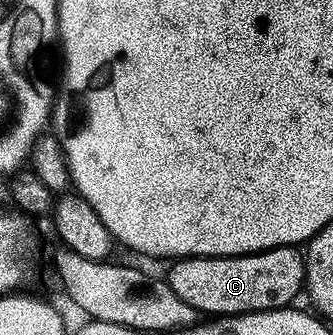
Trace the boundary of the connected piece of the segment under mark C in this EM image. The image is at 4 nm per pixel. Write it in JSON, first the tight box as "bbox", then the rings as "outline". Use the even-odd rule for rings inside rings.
{"bbox":[166,245,304,315],"outline":[[[283,245],[277,249],[268,249],[264,253],[247,253],[245,257],[182,257],[171,262],[172,270],[166,274],[166,280],[174,295],[186,302],[190,308],[204,315],[235,315],[237,313],[261,313],[267,309],[282,309],[293,304],[296,296],[304,289],[304,255],[299,248]]]}

